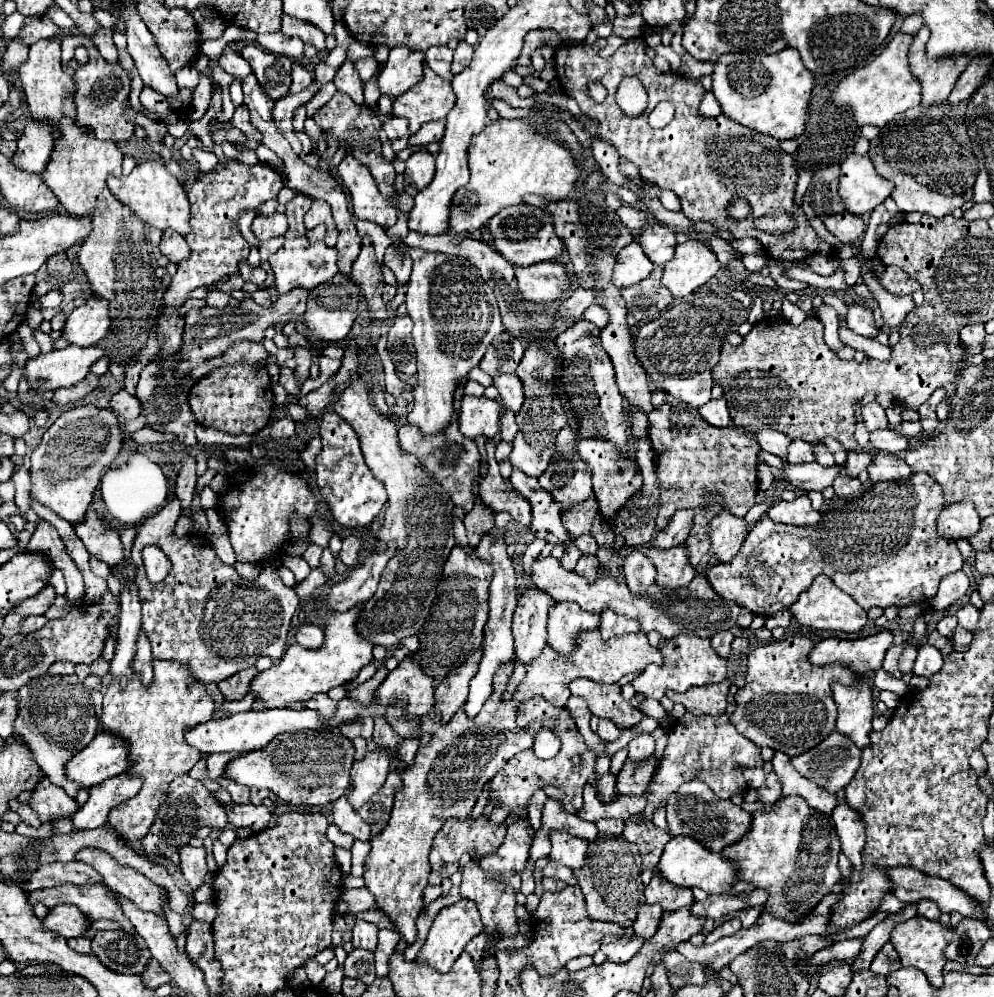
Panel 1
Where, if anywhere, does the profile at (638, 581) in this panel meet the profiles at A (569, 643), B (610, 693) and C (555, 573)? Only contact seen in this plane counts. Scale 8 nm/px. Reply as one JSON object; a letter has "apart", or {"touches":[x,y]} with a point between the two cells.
{"A":"apart","B":"apart","C":{"touches":[632,592]}}

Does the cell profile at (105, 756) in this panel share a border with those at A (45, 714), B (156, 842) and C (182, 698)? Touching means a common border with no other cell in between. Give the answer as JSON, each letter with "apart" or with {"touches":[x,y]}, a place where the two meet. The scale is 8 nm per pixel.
{"A":{"touches":[71,757]},"B":"apart","C":{"touches":[124,743]}}

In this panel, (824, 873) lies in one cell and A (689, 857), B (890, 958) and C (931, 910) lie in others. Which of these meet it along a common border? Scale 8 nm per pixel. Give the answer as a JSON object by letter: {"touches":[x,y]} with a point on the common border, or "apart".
{"A":{"touches":[730,863]},"B":"apart","C":"apart"}

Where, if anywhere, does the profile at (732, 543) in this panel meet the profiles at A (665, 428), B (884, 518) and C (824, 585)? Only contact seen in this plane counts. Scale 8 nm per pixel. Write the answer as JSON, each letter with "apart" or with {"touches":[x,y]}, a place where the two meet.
{"A":{"touches":[731,513]},"B":{"touches":[737,551]},"C":"apart"}

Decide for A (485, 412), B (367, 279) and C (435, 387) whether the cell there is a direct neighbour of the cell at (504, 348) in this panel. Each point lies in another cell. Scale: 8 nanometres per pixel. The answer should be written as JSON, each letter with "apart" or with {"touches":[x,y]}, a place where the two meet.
{"A":"apart","B":"apart","C":{"touches":[487,348]}}

